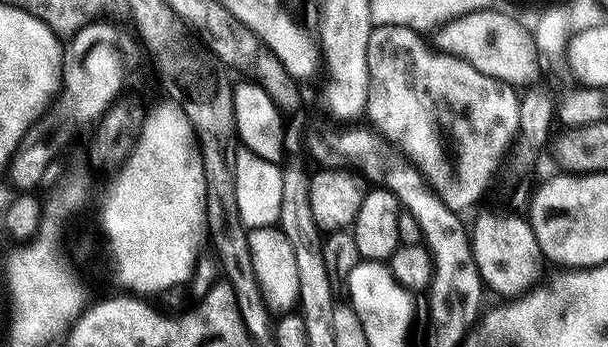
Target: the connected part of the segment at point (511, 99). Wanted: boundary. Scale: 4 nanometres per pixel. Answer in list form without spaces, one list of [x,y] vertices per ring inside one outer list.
[[[373,26],[370,34],[373,36],[373,42],[369,40],[367,46],[373,46],[373,50],[381,50],[381,46],[409,46],[409,58],[412,62],[417,62],[417,66],[412,66],[412,70],[417,70],[417,86],[425,86],[425,90],[433,94],[433,102],[437,102],[437,110],[441,110],[441,122],[445,122],[445,126],[449,126],[449,134],[457,138],[456,154],[461,154],[461,176],[458,178],[457,186],[463,197],[479,197],[488,188],[489,181],[496,176],[497,169],[502,169],[506,155],[510,153],[518,137],[518,91],[505,82],[485,76],[467,60],[435,52],[434,47],[426,39],[426,43],[421,39],[424,37],[418,31],[409,27]]]

